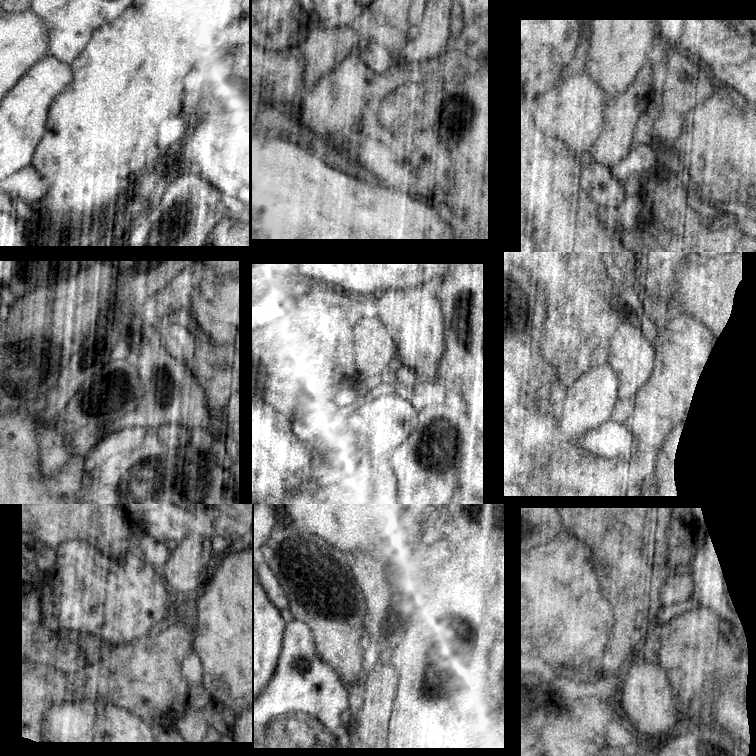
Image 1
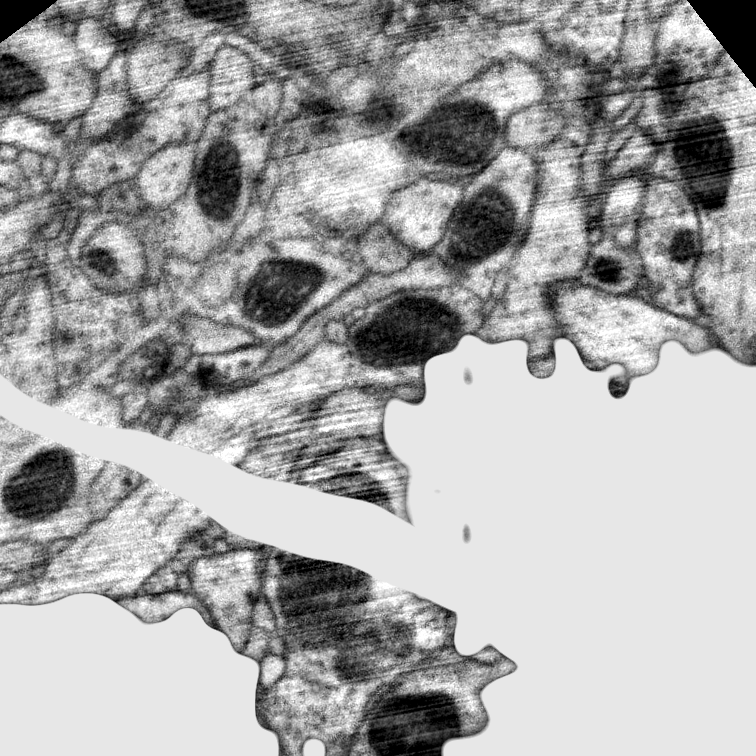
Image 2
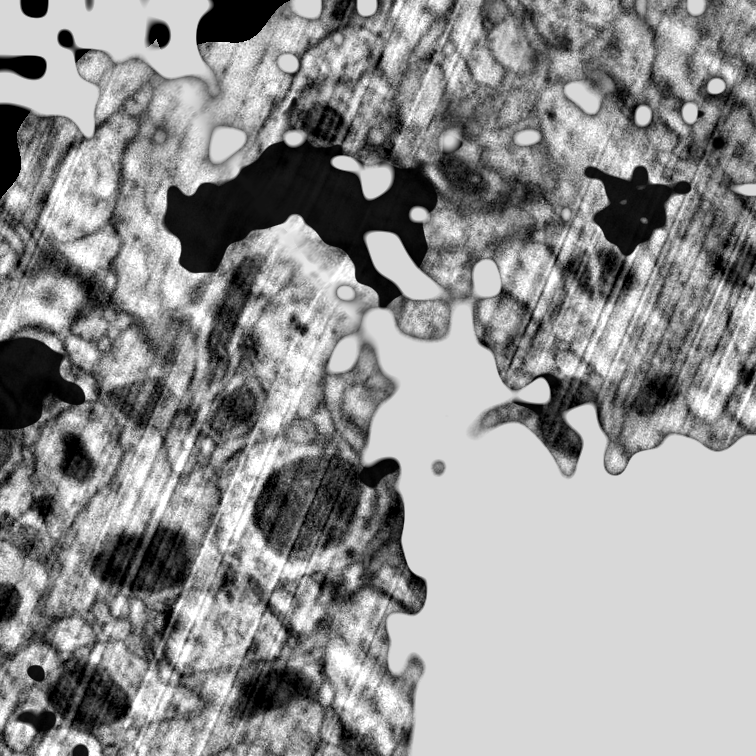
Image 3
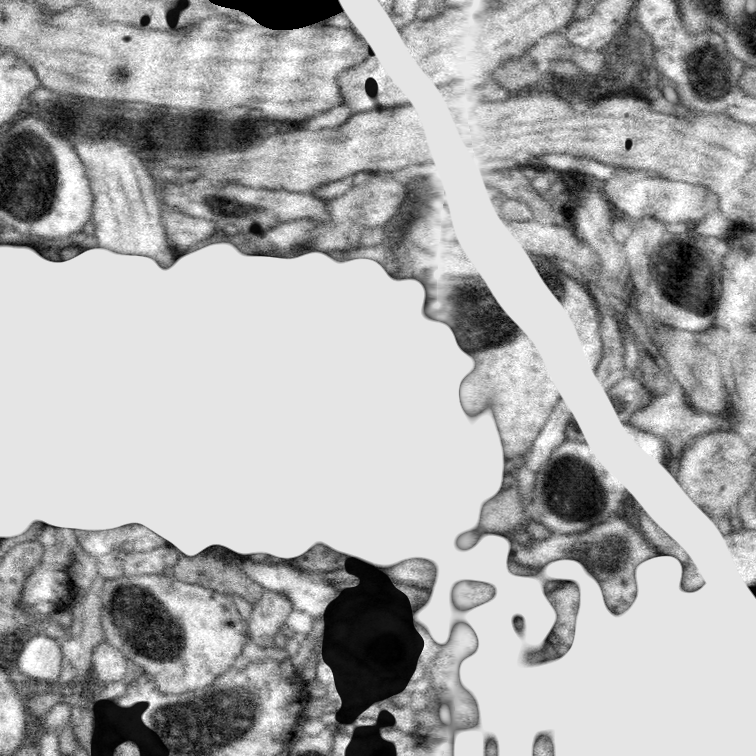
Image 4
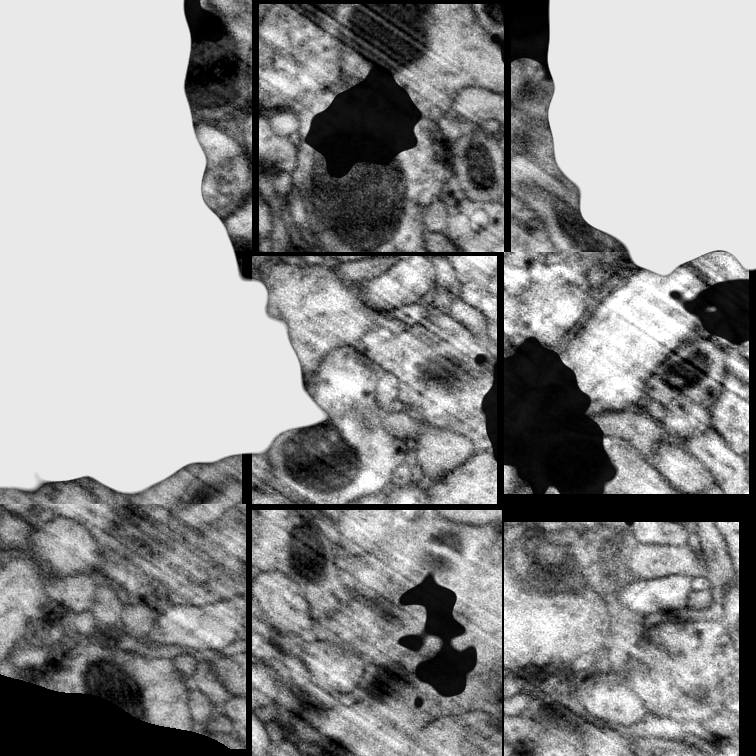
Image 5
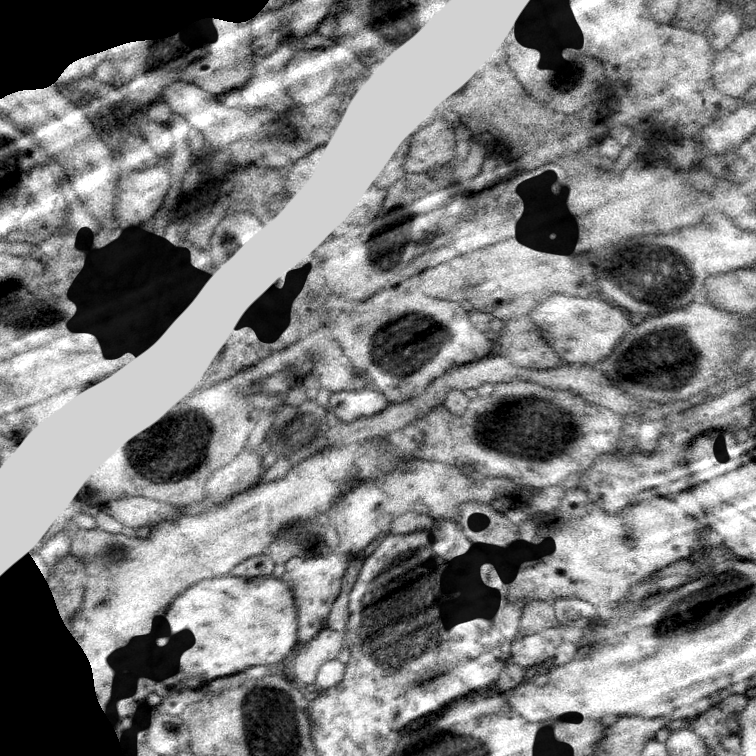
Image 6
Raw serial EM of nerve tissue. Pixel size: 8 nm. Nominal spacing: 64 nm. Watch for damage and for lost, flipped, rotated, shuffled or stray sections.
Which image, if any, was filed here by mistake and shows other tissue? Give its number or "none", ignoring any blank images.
4

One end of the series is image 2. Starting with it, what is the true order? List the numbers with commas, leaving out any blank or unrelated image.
2, 6, 5, 3, 1

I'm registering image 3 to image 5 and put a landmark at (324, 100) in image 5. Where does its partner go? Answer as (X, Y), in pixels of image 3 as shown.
(247, 578)

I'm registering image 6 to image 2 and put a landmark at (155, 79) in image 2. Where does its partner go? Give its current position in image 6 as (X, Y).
(317, 84)

